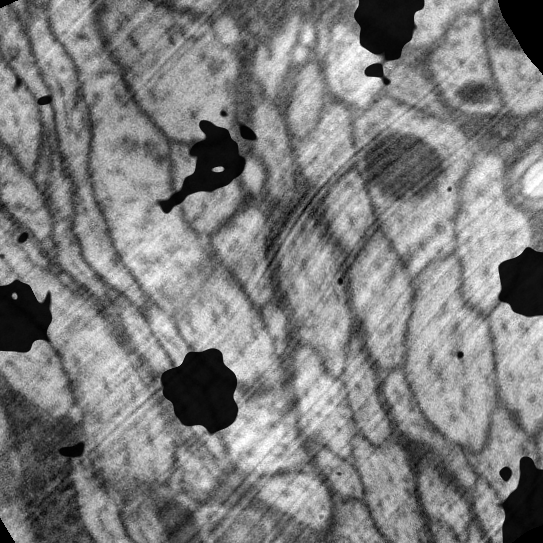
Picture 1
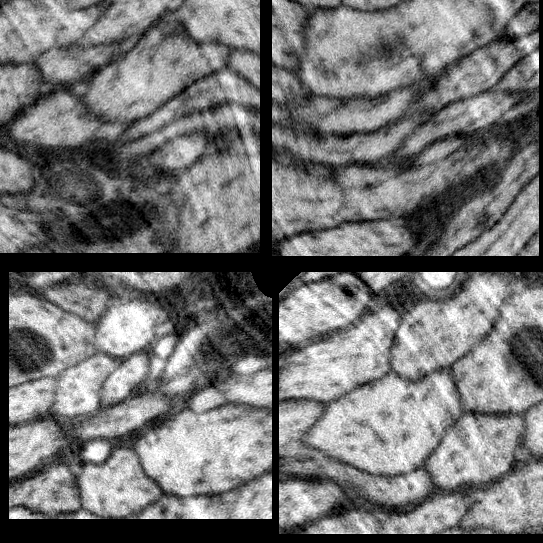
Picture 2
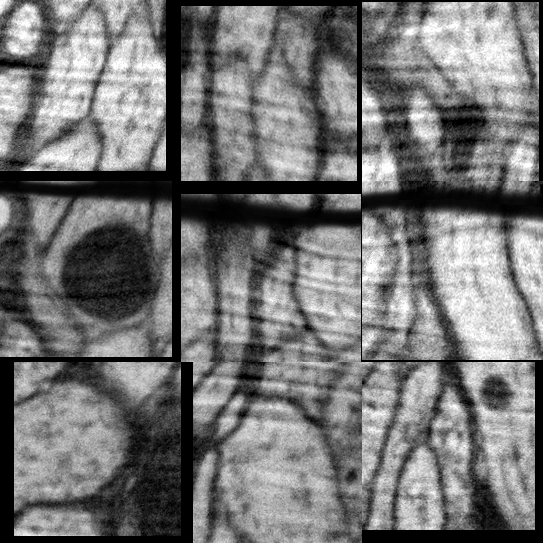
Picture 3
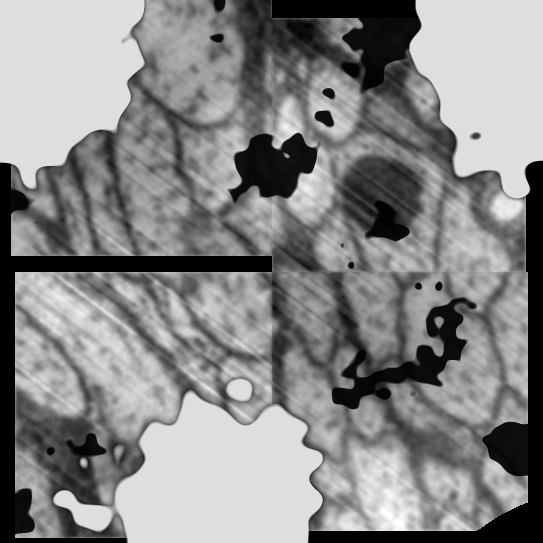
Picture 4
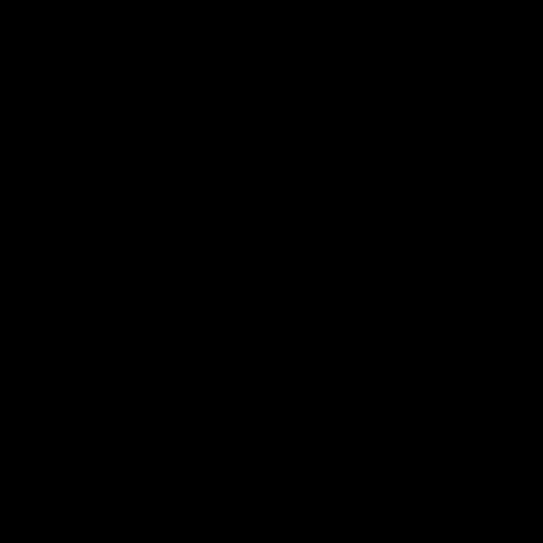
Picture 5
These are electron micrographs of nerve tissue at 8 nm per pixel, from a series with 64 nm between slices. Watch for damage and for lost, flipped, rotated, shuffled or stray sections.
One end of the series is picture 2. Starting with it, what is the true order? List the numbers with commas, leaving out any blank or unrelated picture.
2, 1, 4, 3

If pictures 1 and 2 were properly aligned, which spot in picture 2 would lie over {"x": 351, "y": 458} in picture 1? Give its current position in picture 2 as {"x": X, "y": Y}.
{"x": 69, "y": 46}

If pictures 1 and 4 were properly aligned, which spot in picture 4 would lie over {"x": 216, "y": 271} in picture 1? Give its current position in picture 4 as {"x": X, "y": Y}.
{"x": 229, "y": 247}

